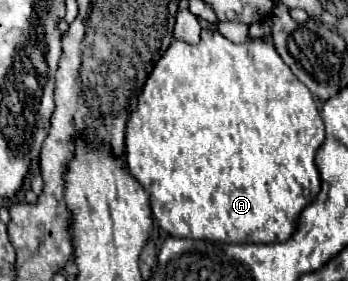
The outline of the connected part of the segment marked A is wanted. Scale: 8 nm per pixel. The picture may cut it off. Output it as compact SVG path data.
M202 30L200 44L186 44L174 40L164 56L158 60L154 70L150 72L140 96L138 108L132 112L128 120L126 132L126 166L130 174L144 186L150 196L152 214L162 230L176 238L192 238L192 240L214 240L214 242L232 242L232 244L272 244L286 242L294 230L302 208L314 200L320 192L320 176L314 162L318 146L324 142L324 124L320 112L314 104L312 94L282 62L280 54L266 40L246 40L244 44L234 44L226 40L218 30Z

